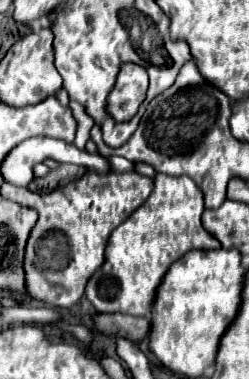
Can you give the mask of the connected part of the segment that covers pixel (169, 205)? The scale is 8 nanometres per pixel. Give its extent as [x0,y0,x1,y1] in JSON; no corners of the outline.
[86,174,220,316]

